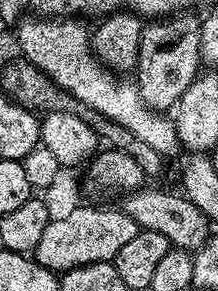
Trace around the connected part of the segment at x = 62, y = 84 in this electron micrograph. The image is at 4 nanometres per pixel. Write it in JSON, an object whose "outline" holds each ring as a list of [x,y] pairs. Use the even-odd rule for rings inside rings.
{"outline":[[[24,17],[17,26],[19,50],[23,53],[20,55],[64,94],[101,112],[101,116],[121,124],[121,128],[129,128],[137,140],[145,140],[145,144],[157,148],[157,152],[171,156],[174,150],[180,149],[174,121],[166,113],[149,109],[145,100],[141,100],[138,85],[130,77],[120,76],[96,59],[91,50],[91,30],[82,24],[79,18]]]}

